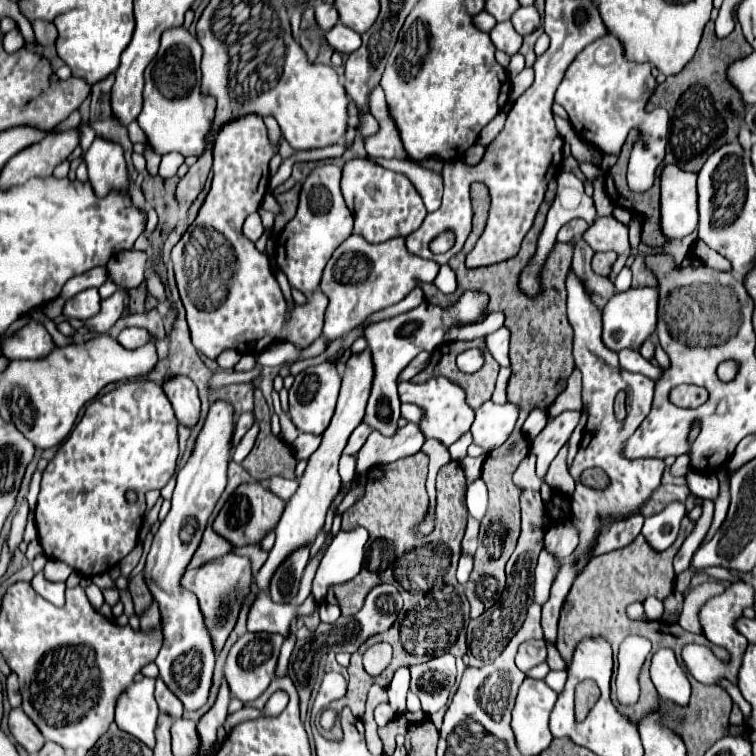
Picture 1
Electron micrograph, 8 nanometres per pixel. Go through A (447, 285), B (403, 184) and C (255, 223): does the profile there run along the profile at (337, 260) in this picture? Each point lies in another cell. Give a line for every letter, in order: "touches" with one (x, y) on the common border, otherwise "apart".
A: touches (437, 273)
B: touches (376, 243)
C: apart

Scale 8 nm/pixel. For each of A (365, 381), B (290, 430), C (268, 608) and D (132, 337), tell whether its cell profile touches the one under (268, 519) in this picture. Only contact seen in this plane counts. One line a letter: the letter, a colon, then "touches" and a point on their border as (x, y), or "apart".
A: touches (281, 515)
B: apart
C: apart
D: apart

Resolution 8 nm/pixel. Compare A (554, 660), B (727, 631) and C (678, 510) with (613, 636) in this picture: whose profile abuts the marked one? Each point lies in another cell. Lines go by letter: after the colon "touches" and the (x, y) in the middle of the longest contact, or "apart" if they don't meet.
A: touches (561, 657)
B: touches (718, 645)
C: touches (671, 544)

